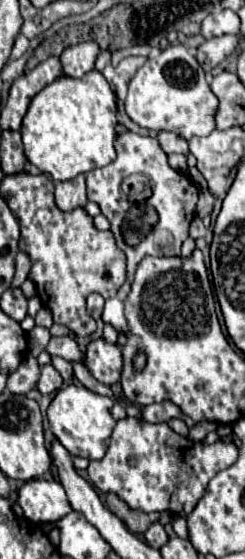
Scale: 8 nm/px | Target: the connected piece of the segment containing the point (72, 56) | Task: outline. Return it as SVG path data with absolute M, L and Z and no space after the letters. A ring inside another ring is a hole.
M80 42L76 46L68 46L60 60L62 60L62 68L64 74L70 78L82 78L86 72L94 70L94 62L100 56L100 46L96 42Z

